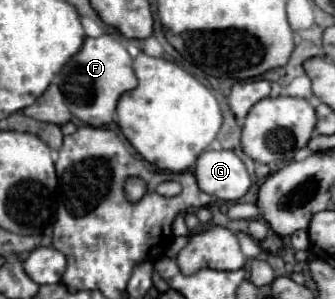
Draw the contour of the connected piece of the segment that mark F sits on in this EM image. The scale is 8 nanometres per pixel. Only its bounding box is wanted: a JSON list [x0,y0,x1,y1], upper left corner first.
[55,35,137,127]

